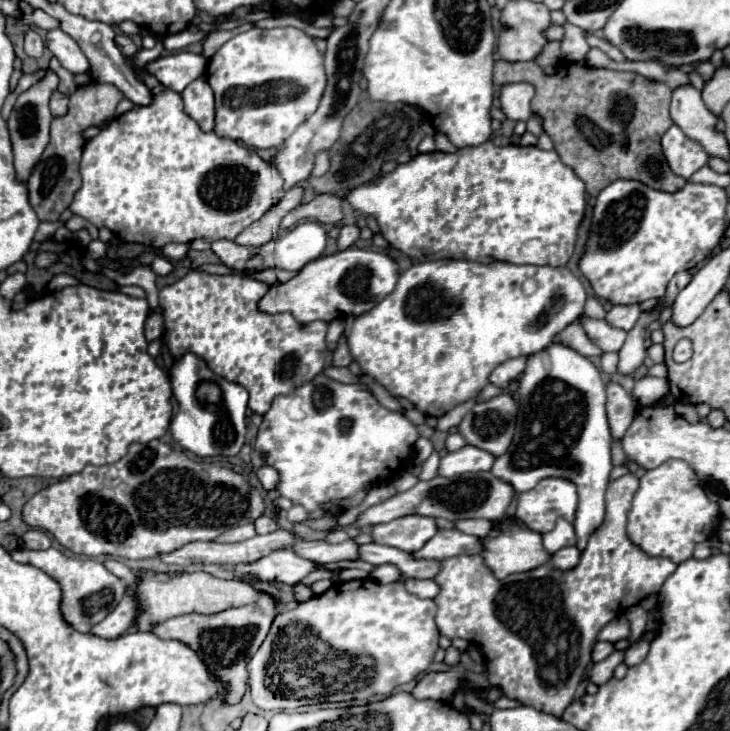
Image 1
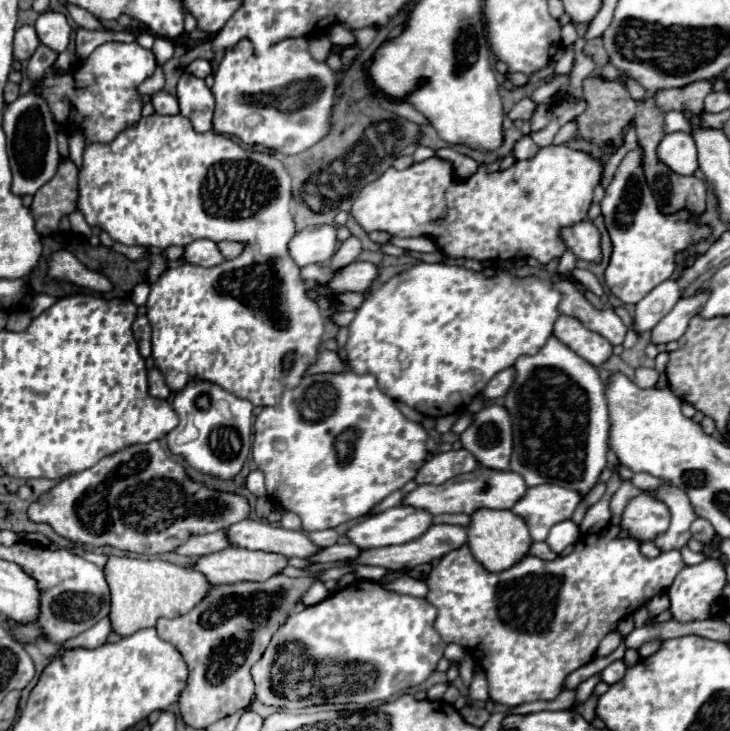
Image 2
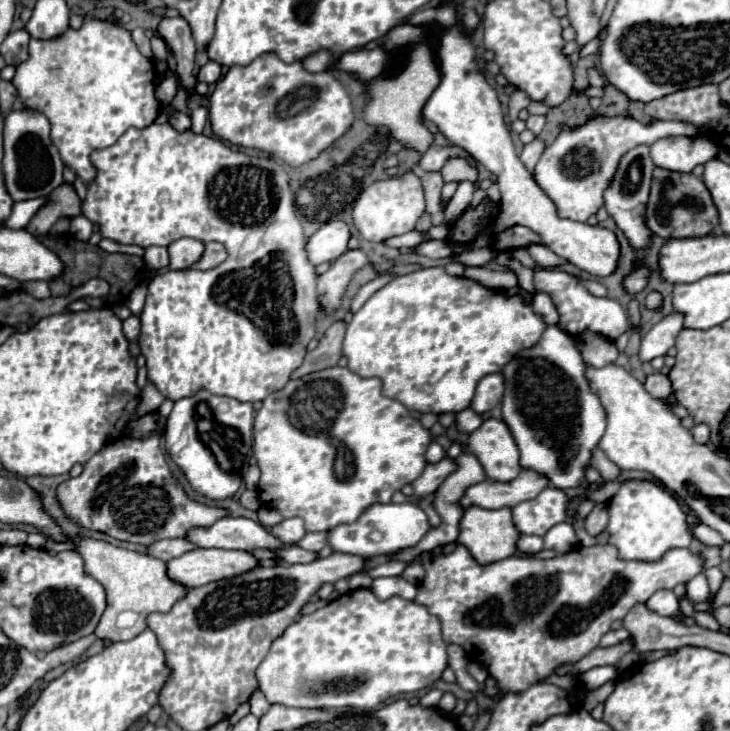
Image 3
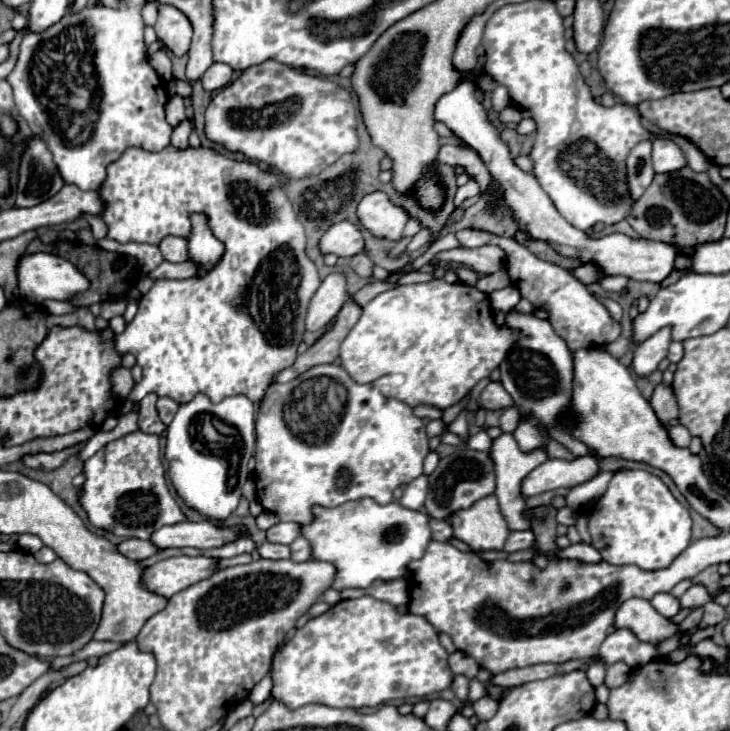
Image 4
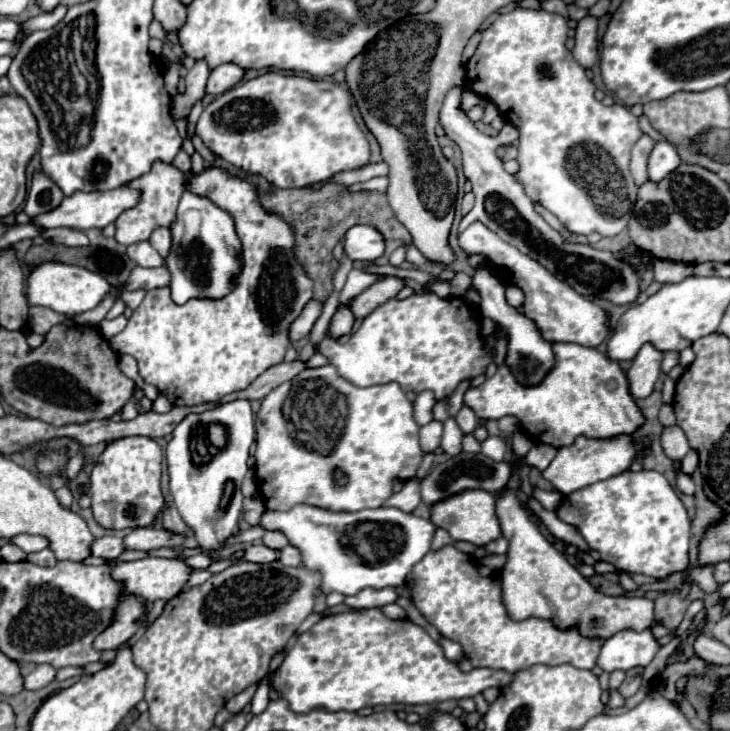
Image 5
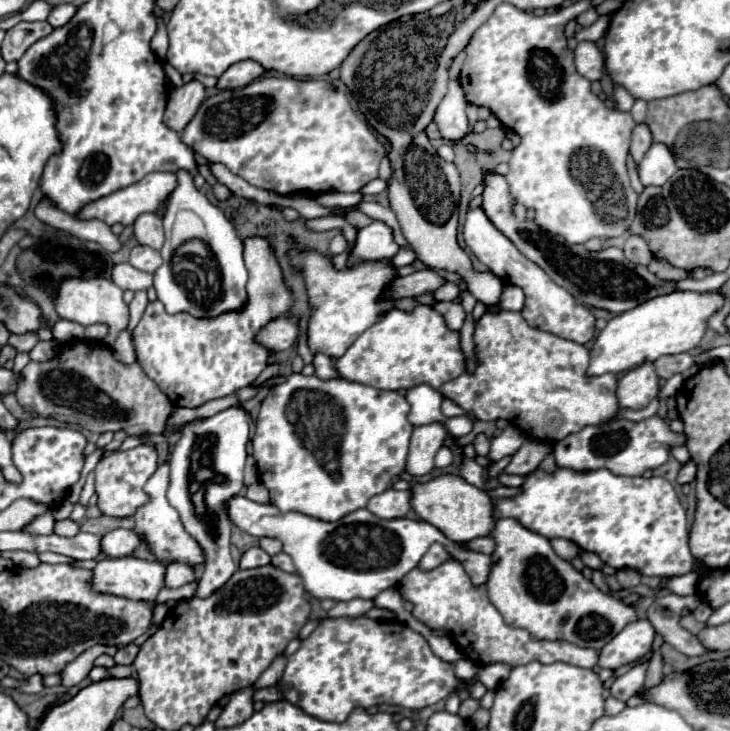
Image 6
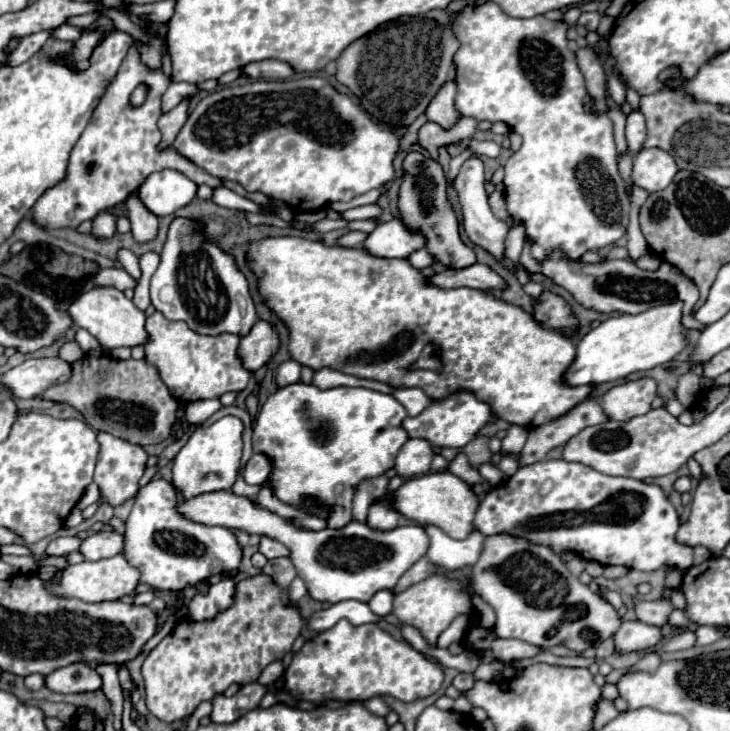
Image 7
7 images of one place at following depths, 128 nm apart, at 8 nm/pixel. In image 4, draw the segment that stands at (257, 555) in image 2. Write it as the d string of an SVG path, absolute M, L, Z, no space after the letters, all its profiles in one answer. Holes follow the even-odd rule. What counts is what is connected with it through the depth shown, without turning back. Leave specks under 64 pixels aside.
M176 556L156 562L144 572L144 586L160 596L174 596L176 592L206 580L220 570L220 560L212 556Z

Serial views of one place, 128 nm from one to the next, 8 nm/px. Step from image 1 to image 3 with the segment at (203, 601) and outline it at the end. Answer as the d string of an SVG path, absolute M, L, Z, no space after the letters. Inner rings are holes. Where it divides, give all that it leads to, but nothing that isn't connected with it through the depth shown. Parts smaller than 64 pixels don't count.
M76 540L76 546L78 554L86 562L86 572L92 574L108 594L108 606L94 630L98 638L106 638L110 642L136 638L146 628L148 614L170 612L172 604L188 592L188 588L180 588L180 584L172 584L172 580L168 580L162 560L126 548L116 548L104 540Z

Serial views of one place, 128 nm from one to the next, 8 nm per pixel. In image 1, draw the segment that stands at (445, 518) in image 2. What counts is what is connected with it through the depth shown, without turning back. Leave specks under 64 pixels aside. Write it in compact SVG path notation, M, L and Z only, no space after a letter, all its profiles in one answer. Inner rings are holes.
M456 520L454 524L458 530L480 538L484 536L484 532L488 532L488 524L492 524L492 520Z

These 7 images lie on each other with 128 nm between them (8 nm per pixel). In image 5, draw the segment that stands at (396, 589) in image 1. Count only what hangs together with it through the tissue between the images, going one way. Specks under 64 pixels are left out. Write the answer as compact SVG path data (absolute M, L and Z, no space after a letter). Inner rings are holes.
M362 608L324 616L300 634L276 670L272 688L290 704L292 712L310 712L316 706L330 712L356 712L378 704L436 704L452 698L474 698L490 686L504 688L512 676L492 668L460 672L454 662L444 658L442 646L422 626L408 618L392 620L380 608Z

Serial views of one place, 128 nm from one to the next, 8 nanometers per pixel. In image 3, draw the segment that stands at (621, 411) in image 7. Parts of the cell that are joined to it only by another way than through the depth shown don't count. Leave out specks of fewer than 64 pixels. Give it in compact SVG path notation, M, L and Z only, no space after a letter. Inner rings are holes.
M676 312L664 316L658 324L650 328L650 332L644 336L640 346L640 360L648 362L656 356L664 356L676 342L678 332L684 328L684 316L676 316Z

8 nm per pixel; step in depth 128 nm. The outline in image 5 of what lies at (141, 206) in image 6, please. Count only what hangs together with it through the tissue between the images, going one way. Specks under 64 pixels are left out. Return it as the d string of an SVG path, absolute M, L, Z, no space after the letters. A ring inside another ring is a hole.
M116 188L108 192L74 192L72 196L66 196L60 206L56 206L52 212L44 212L40 216L32 218L32 224L38 228L76 228L76 230L88 230L88 228L104 228L112 224L126 208L134 206L138 202L138 192L128 188Z

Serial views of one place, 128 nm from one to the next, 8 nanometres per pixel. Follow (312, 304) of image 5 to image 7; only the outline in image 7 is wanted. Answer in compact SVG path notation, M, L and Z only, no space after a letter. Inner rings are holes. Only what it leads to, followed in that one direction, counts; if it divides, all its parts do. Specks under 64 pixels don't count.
M258 320L252 326L252 332L240 340L240 356L244 360L244 366L252 372L256 372L262 364L268 362L280 348L280 336L276 328L264 320Z

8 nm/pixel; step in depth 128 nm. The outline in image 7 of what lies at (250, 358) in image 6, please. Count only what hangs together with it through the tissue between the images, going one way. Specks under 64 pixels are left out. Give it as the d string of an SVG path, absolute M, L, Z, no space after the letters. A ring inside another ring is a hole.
M158 310L146 318L146 328L146 360L160 372L160 378L178 402L190 404L206 398L220 398L226 392L244 390L254 376L254 372L248 372L240 360L240 336L232 336L228 332L224 332L224 336L200 336L184 322L166 320Z

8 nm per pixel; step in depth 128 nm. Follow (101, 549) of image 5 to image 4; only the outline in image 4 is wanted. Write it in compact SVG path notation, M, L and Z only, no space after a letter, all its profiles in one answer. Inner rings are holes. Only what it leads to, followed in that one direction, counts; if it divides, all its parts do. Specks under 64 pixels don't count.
M130 538L124 540L122 544L118 544L118 550L128 556L128 558L136 558L136 560L144 560L150 558L154 554L158 554L160 548L156 548L156 544L148 542L148 540L138 540L138 538Z

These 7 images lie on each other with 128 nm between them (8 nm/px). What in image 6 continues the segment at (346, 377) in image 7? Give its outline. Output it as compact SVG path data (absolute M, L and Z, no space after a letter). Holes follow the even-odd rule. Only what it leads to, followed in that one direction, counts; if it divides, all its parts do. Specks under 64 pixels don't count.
M316 352L314 354L314 366L316 366L316 376L320 378L336 378L336 370L332 368L332 358L322 354L322 352Z

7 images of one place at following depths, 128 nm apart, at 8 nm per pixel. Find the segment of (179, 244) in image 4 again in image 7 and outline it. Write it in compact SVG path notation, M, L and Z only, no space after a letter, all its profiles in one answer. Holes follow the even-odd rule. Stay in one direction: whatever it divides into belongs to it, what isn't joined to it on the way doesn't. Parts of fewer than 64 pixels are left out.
M136 192L126 200L128 204L128 218L132 224L132 236L136 242L152 242L158 236L160 220L150 210L144 208L144 204L138 200Z

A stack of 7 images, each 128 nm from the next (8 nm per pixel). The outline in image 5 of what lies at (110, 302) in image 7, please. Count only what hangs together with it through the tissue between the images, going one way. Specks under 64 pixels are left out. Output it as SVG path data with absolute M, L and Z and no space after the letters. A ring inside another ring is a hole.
M42 262L30 270L26 280L26 300L30 306L46 306L62 314L80 314L92 310L108 294L118 296L118 290L114 290L100 274L62 262Z

